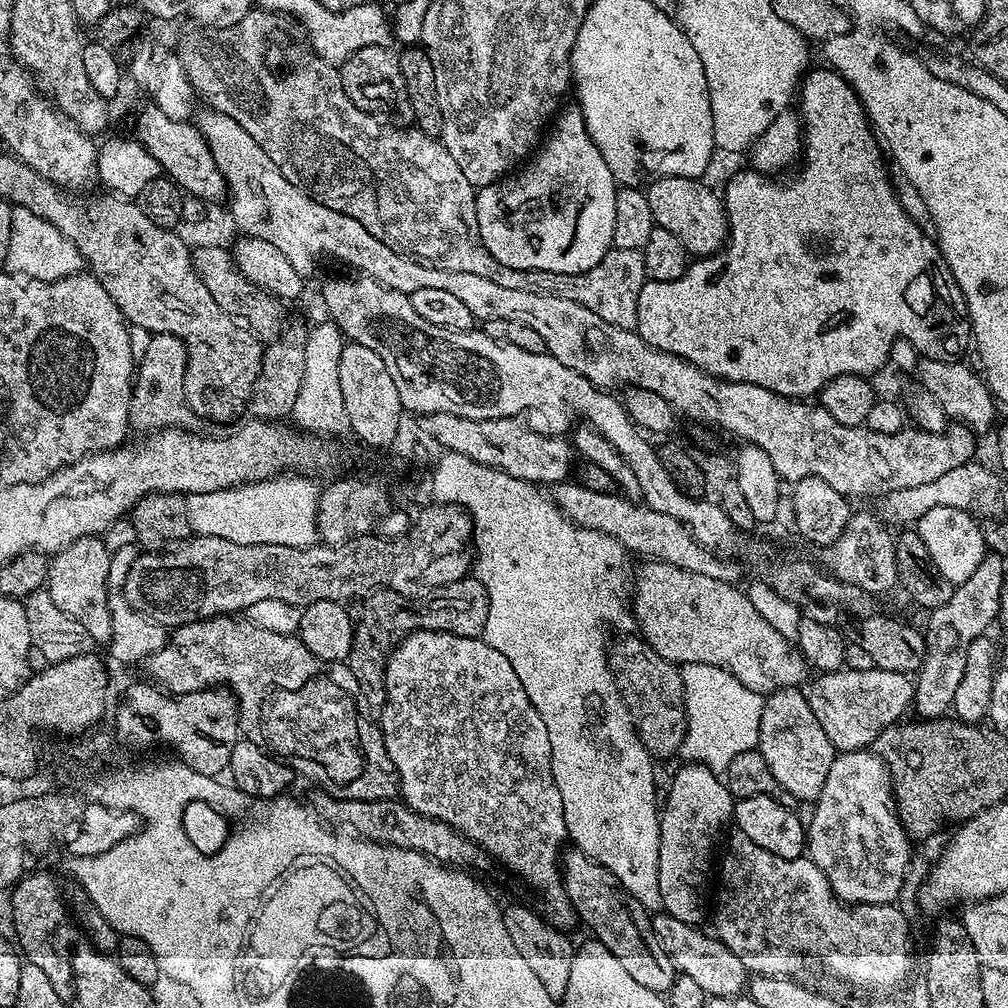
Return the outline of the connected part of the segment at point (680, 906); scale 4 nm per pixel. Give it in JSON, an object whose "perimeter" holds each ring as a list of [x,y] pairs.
{"perimeter":[[[699,762],[685,763],[685,768],[676,772],[672,785],[668,788],[668,801],[662,804],[660,812],[660,899],[665,913],[683,924],[699,925],[704,916],[703,894],[704,879],[708,871],[713,871],[712,851],[716,848],[716,839],[724,827],[733,823],[732,809],[734,797],[728,793],[727,783],[717,773]]]}

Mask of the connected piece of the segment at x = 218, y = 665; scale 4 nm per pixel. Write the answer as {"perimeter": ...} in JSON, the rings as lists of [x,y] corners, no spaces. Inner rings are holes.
{"perimeter":[[[221,614],[175,629],[165,644],[153,656],[147,657],[147,664],[148,672],[153,676],[151,679],[172,694],[202,692],[217,686],[227,688],[240,705],[243,739],[254,742],[254,746],[283,760],[299,775],[301,772],[306,779],[313,780],[319,791],[328,793],[334,799],[391,800],[397,795],[396,768],[390,762],[390,754],[386,754],[384,733],[360,713],[362,691],[357,673],[348,669],[347,663],[327,664],[319,660],[302,643],[299,635],[283,636],[259,628],[251,619]]]}

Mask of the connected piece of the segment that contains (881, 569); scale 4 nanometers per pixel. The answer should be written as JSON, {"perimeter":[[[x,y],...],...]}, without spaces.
{"perimeter":[[[868,512],[851,513],[848,527],[837,540],[827,545],[825,552],[828,553],[824,556],[828,563],[827,571],[837,581],[870,594],[884,594],[892,588],[895,589],[898,582],[897,562],[894,558],[895,539],[892,534],[883,530],[881,521],[878,518],[877,520]]]}

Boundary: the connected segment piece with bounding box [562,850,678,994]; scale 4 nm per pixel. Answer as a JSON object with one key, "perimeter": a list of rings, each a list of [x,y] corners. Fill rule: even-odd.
{"perimeter":[[[572,850],[562,860],[562,883],[564,893],[568,901],[576,909],[579,921],[585,924],[599,943],[622,967],[633,976],[646,990],[654,990],[661,994],[672,991],[672,984],[676,981],[677,970],[672,964],[672,959],[666,954],[664,943],[654,934],[651,919],[642,914],[640,903],[627,892],[621,890],[621,886],[601,864],[589,860],[583,852]]]}

